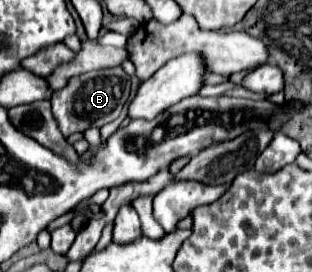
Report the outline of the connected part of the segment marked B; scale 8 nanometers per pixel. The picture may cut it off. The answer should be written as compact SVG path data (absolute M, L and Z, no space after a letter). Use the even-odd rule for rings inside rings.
M123 68L93 70L93 72L71 78L69 84L63 90L55 90L55 94L51 98L53 116L59 124L61 134L67 138L79 130L91 128L95 124L95 120L97 120L97 128L101 128L101 126L113 122L115 118L119 118L123 104L129 98L129 88L131 88L131 80L123 72Z

